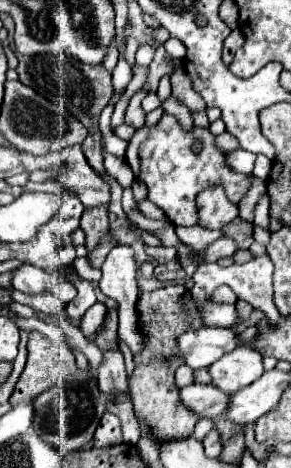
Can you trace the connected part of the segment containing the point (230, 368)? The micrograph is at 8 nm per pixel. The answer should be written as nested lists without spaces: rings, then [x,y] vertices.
[[[246,346],[236,348],[230,354],[224,354],[218,362],[214,362],[210,366],[210,374],[212,382],[220,390],[234,394],[264,374],[262,356]]]

